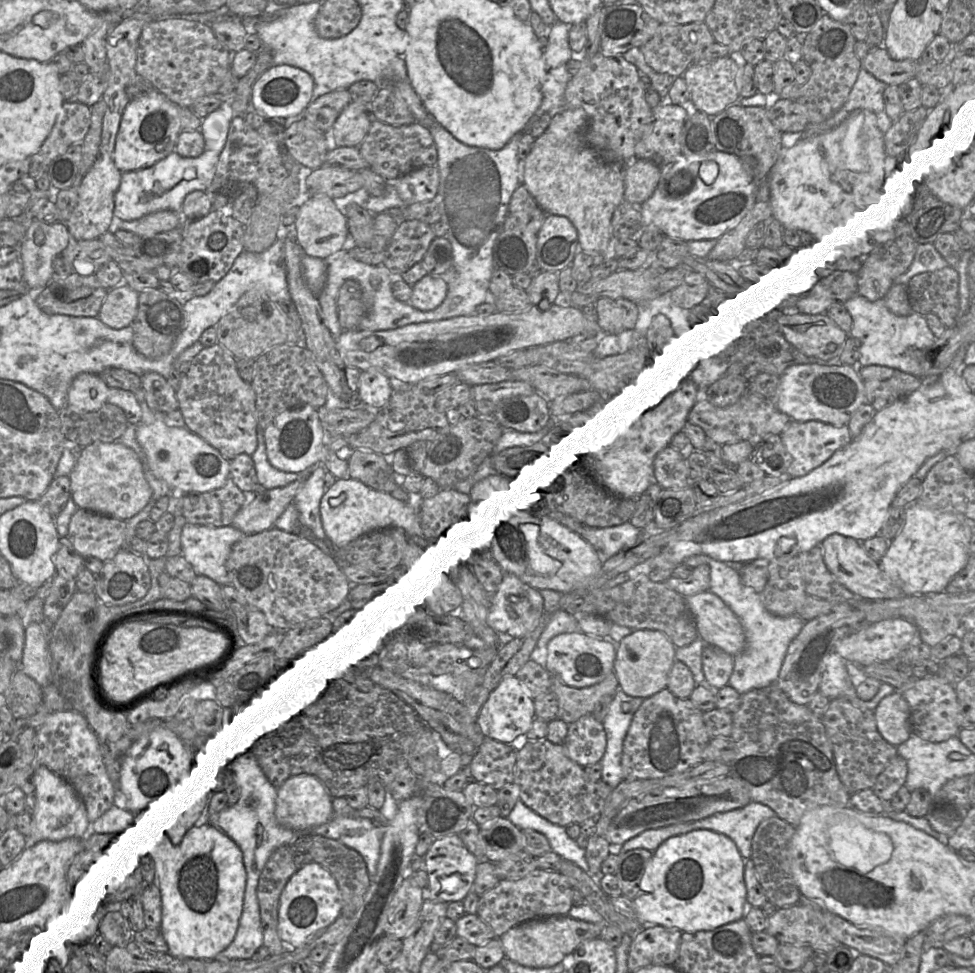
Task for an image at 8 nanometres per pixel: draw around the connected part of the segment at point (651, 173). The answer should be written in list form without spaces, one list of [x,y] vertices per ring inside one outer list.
[[[634,159],[624,169],[624,200],[642,205],[655,191],[661,176],[661,168],[655,163]]]

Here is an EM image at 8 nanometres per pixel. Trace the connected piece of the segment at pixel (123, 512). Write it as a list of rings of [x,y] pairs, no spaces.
[[[118,441],[94,442],[81,448],[69,477],[71,497],[78,508],[123,521],[137,515],[152,497],[139,456]]]

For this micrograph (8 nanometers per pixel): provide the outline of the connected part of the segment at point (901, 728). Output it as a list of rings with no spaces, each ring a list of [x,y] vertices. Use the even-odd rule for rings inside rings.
[[[899,690],[885,696],[874,713],[878,732],[888,743],[897,747],[910,737],[910,709]]]

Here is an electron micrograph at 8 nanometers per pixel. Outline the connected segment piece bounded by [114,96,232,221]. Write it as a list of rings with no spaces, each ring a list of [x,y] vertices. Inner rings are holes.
[[[225,96],[220,107],[202,120],[200,132],[205,139],[205,150],[201,156],[182,157],[173,151],[149,168],[122,172],[121,183],[115,194],[115,218],[128,221],[162,210],[180,212],[184,199],[189,193],[195,190],[209,192],[232,120],[231,105],[232,96]]]

